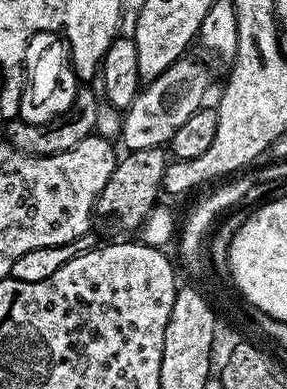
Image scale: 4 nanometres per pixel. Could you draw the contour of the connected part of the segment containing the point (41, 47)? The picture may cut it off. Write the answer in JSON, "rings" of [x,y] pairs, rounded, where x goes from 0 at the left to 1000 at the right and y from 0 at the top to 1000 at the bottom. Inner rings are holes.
{"rings":[[[199,82],[111,93],[91,118],[91,229],[63,270],[63,303],[98,319],[157,324],[244,285],[279,229],[279,203],[258,185],[244,111]]]}

